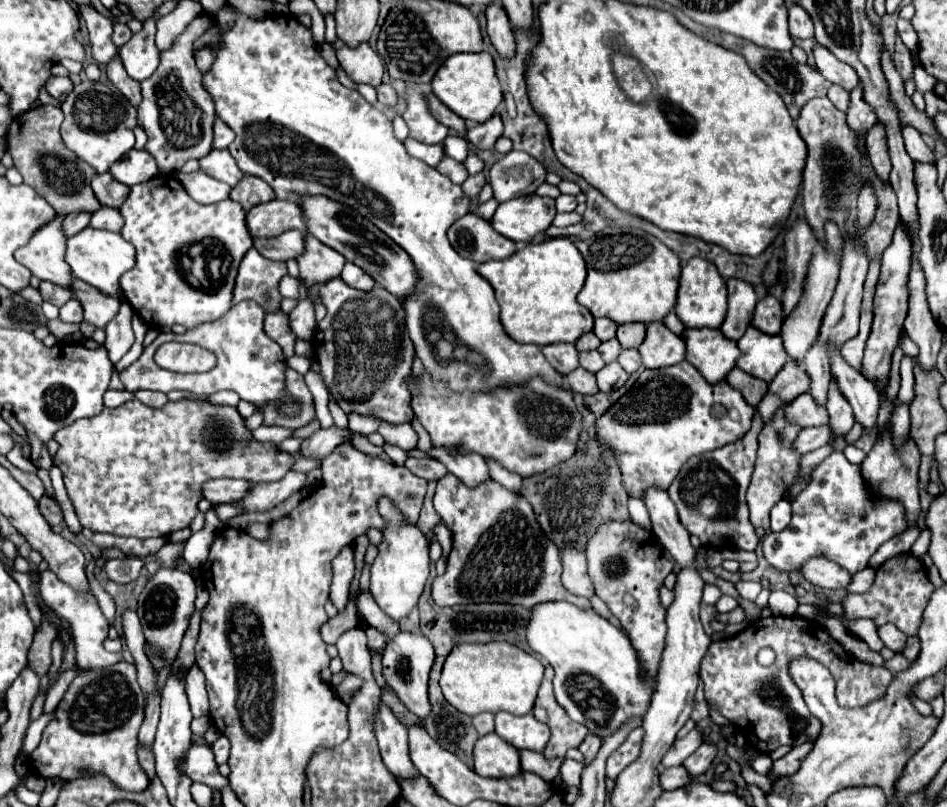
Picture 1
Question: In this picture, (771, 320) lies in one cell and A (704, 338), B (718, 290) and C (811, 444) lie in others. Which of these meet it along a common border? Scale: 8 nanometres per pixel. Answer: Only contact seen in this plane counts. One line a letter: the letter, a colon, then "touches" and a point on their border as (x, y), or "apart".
A: apart
B: apart
C: apart

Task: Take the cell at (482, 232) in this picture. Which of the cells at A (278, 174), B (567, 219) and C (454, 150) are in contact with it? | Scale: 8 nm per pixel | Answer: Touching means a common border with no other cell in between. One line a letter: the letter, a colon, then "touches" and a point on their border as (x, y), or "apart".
A: touches (453, 247)
B: apart
C: apart

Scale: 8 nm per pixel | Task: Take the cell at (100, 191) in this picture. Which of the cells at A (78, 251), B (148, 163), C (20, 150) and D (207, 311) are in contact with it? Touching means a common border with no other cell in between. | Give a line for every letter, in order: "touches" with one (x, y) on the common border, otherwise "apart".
A: apart
B: touches (117, 179)
C: touches (94, 192)
D: touches (126, 198)

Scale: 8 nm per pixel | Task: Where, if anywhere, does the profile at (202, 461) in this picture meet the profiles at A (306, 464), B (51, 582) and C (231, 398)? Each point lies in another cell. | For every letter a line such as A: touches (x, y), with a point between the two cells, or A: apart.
A: touches (294, 462)
B: apart
C: touches (218, 404)

